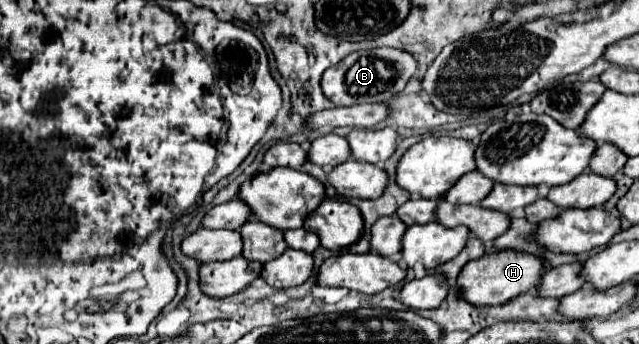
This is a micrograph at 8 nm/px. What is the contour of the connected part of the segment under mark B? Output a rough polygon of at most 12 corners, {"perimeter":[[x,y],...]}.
{"perimeter":[[397,48],[359,50],[325,70],[335,106],[385,102],[417,62]]}

